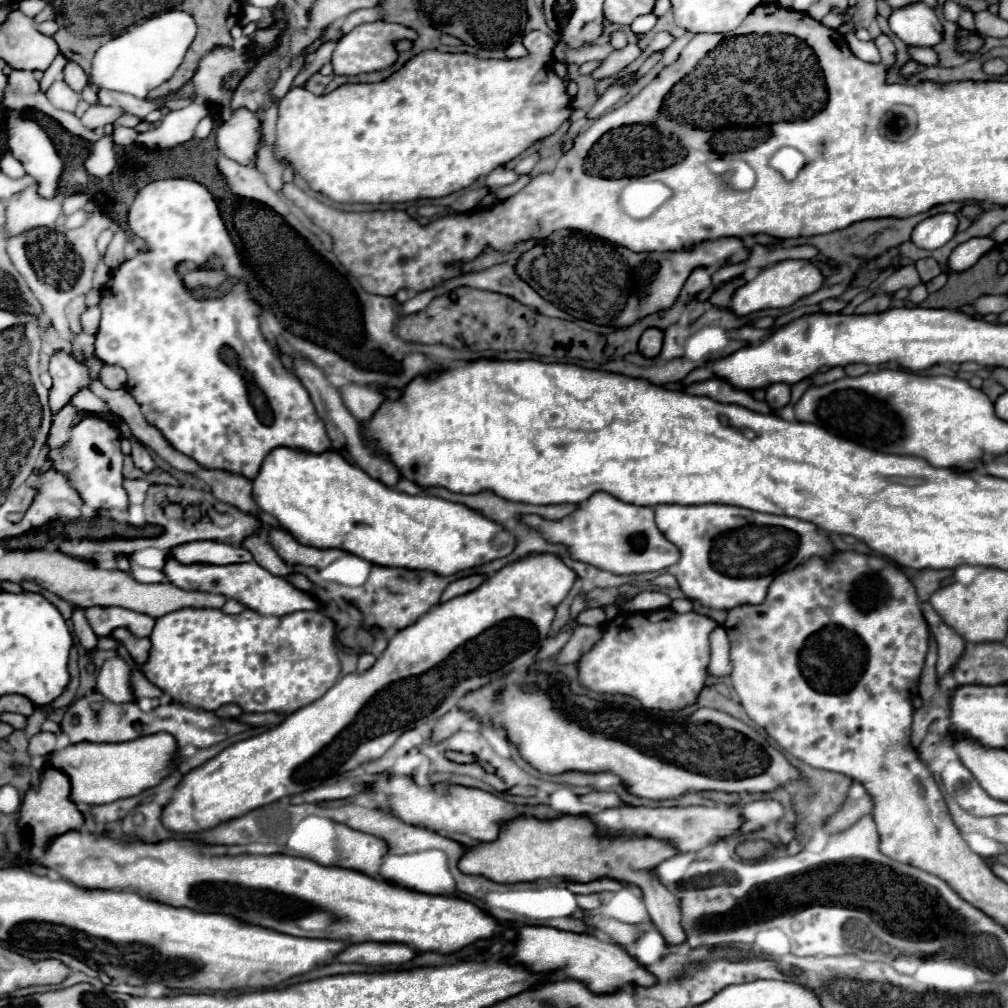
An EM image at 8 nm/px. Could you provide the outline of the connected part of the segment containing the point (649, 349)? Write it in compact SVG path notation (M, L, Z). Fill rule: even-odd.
M648 328L642 338L640 338L640 354L646 356L646 358L656 358L662 350L662 338L664 338L664 332L658 330L658 328Z

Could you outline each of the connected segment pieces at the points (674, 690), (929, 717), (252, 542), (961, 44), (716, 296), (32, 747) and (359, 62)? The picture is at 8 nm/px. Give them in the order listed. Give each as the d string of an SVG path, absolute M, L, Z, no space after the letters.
M670 608L656 610L644 614L644 628L630 630L626 624L610 624L604 632L604 638L580 658L580 682L596 692L612 692L612 694L628 694L638 698L644 708L658 710L680 710L692 702L696 702L700 690L704 688L704 680L708 676L708 634L716 628L716 622L708 616L700 616L696 612L676 614Z
M930 636L930 648L928 648L928 656L924 662L924 670L920 676L920 698L922 698L922 706L918 710L914 710L912 716L912 726L910 726L910 746L918 748L920 742L924 740L928 726L938 720L938 718L948 718L950 710L948 710L948 698L952 696L952 690L942 690L938 686L938 678L936 678L936 642Z
M256 534L256 538L246 538L242 544L252 556L254 560L264 566L270 574L286 578L292 572L292 566L288 566L274 550L272 546L268 546L268 538L264 538L264 534Z
M960 30L958 32L958 48L960 50L978 50L982 46L982 40L976 36L976 34L970 34L966 30Z
M734 278L734 280L726 282L724 286L720 286L718 290L712 292L712 296L708 298L710 304L716 306L716 308L728 308L728 306L730 306L730 300L732 300L732 294L734 294L736 288L740 288L744 282L746 282L744 278Z
M38 732L36 736L30 738L28 754L30 756L48 756L48 754L52 754L54 744L56 744L56 734L52 734L52 732Z
M376 20L372 24L360 24L352 32L344 34L338 40L336 50L332 54L334 74L358 76L358 74L364 74L364 72L386 70L398 60L396 42L400 42L400 40L416 40L416 38L418 38L418 32L408 28L408 26L402 26L402 24L392 24L392 22L384 22L384 20Z

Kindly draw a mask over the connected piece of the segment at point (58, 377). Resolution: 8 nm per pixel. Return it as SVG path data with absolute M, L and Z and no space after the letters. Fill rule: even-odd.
M56 352L50 360L50 376L54 380L54 386L50 390L50 408L52 414L56 414L74 394L78 388L88 386L88 370L86 366L78 364L74 356Z

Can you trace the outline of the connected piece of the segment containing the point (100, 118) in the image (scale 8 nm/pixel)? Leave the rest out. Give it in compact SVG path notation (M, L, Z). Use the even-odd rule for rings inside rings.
M90 106L84 116L80 118L82 124L88 128L88 130L94 130L94 128L100 128L100 126L106 126L106 124L112 124L114 120L120 118L120 110L112 110L110 106Z

